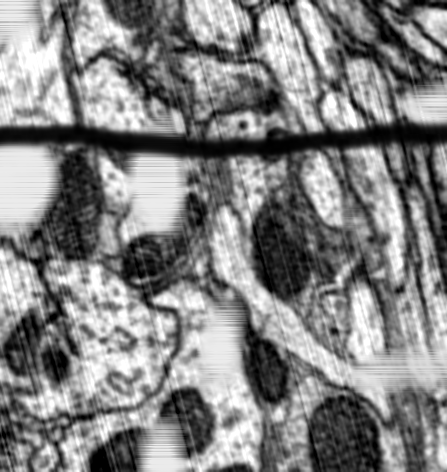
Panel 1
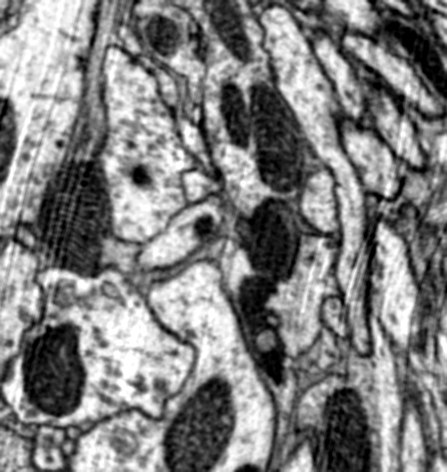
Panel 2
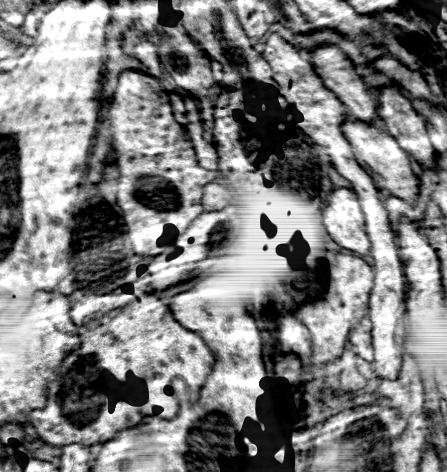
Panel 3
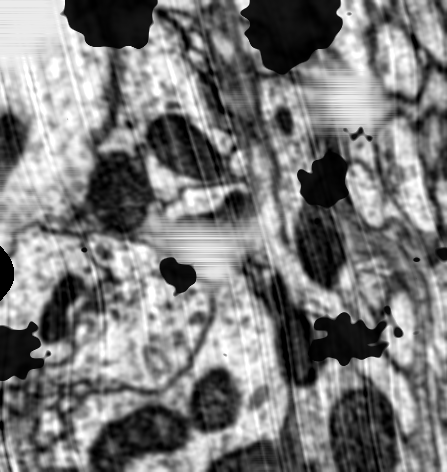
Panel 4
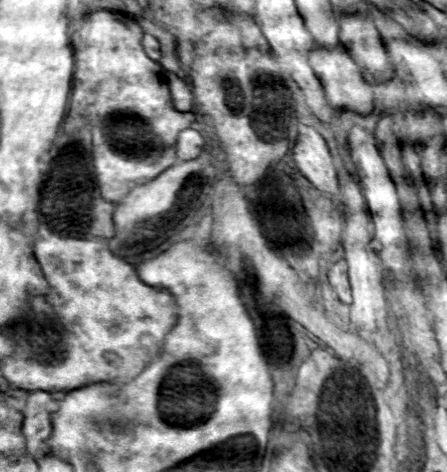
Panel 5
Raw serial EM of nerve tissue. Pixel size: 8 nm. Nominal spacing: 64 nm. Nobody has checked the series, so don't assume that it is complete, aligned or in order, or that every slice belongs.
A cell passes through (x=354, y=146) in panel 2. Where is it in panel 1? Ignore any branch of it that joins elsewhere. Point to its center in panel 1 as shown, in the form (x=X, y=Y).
(x=345, y=121)

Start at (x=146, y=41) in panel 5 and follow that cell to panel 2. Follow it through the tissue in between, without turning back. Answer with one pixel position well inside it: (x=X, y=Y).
(x=167, y=85)

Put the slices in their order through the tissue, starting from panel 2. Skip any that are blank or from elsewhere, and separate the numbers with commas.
2, 3, 5, 1, 4

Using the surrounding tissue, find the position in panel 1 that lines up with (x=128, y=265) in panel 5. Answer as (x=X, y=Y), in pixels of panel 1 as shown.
(x=136, y=287)

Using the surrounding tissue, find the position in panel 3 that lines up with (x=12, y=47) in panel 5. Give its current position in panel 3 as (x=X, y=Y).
(x=36, y=96)

